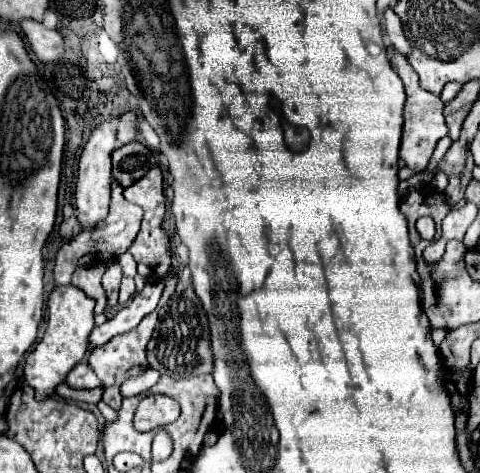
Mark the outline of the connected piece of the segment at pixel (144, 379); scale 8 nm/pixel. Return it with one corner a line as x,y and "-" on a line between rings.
148,369
136,377
130,377
120,386
123,397
138,395
154,386
160,377
160,373
154,369

